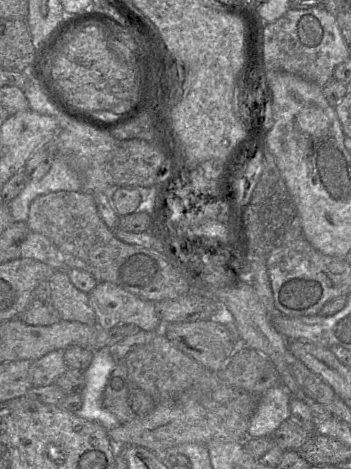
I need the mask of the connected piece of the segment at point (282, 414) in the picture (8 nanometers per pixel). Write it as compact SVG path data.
M278 383L259 396L257 408L251 418L247 437L270 436L279 425L290 418L291 393Z

